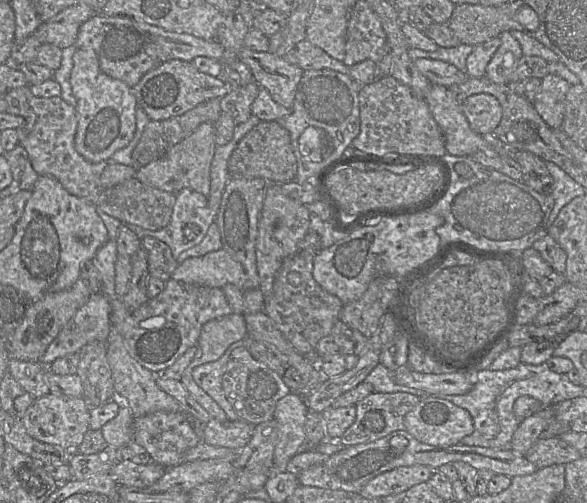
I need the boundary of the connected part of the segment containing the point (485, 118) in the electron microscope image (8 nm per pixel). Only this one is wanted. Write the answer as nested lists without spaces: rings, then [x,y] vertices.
[[[488,93],[469,96],[461,103],[461,109],[470,127],[481,135],[493,135],[503,117],[500,102]]]

